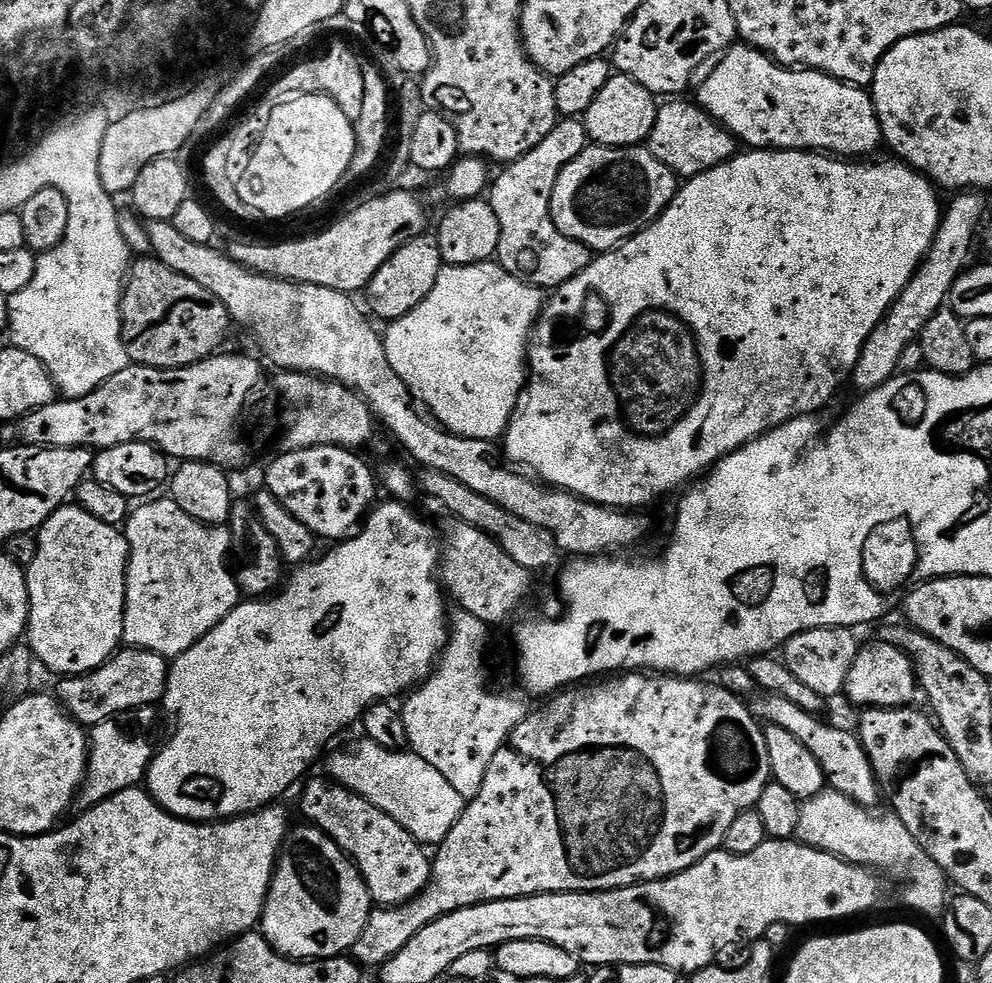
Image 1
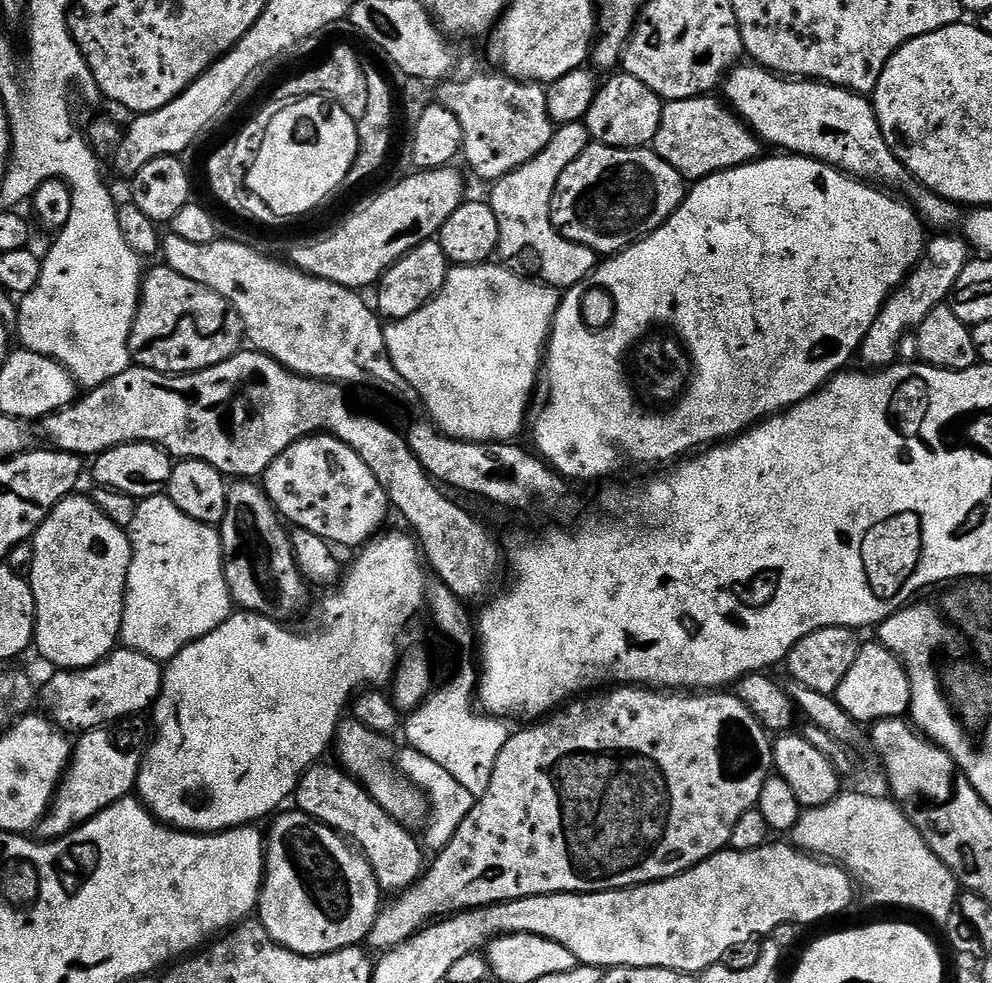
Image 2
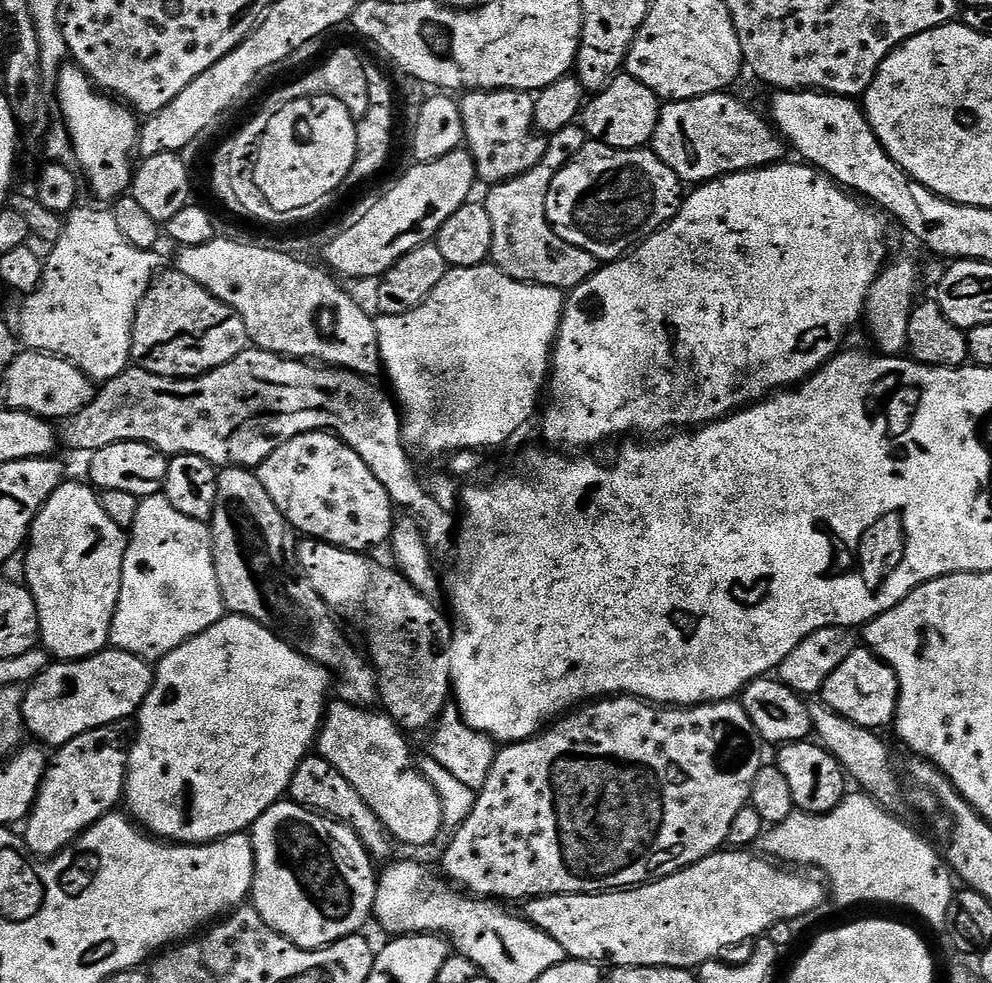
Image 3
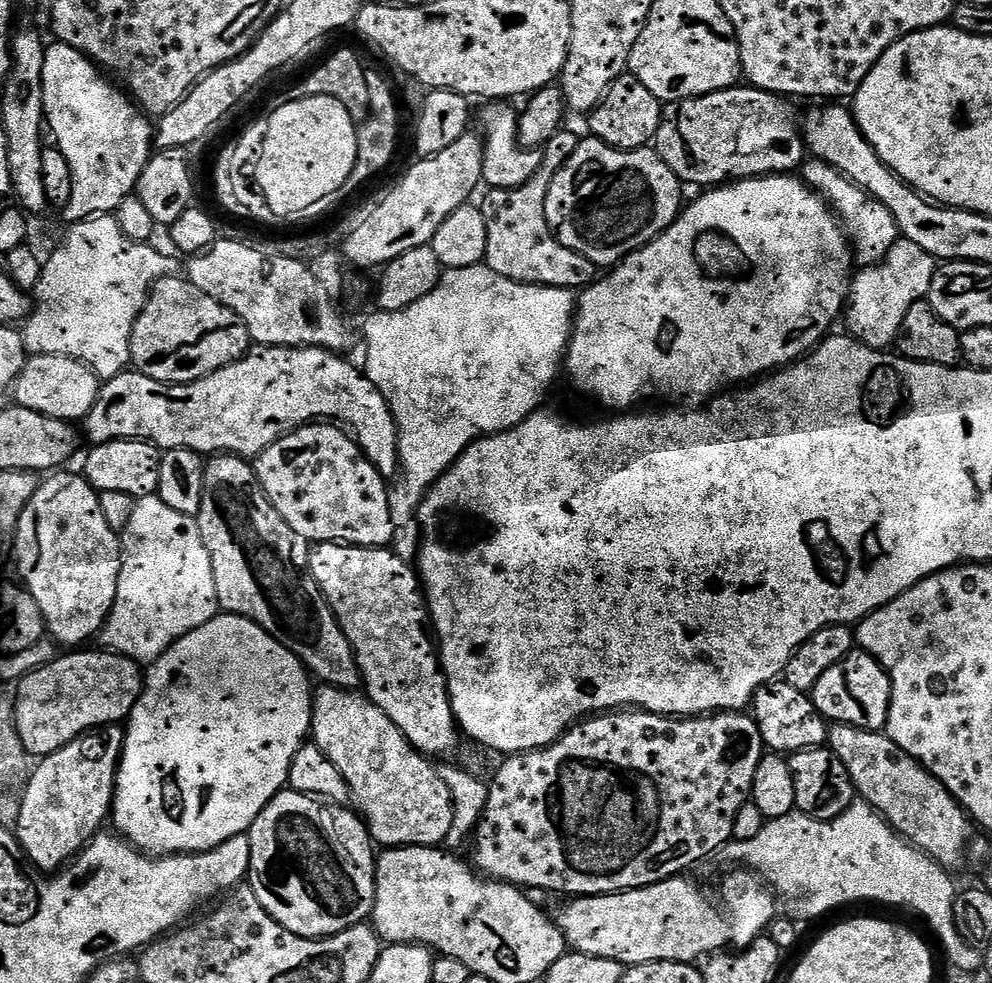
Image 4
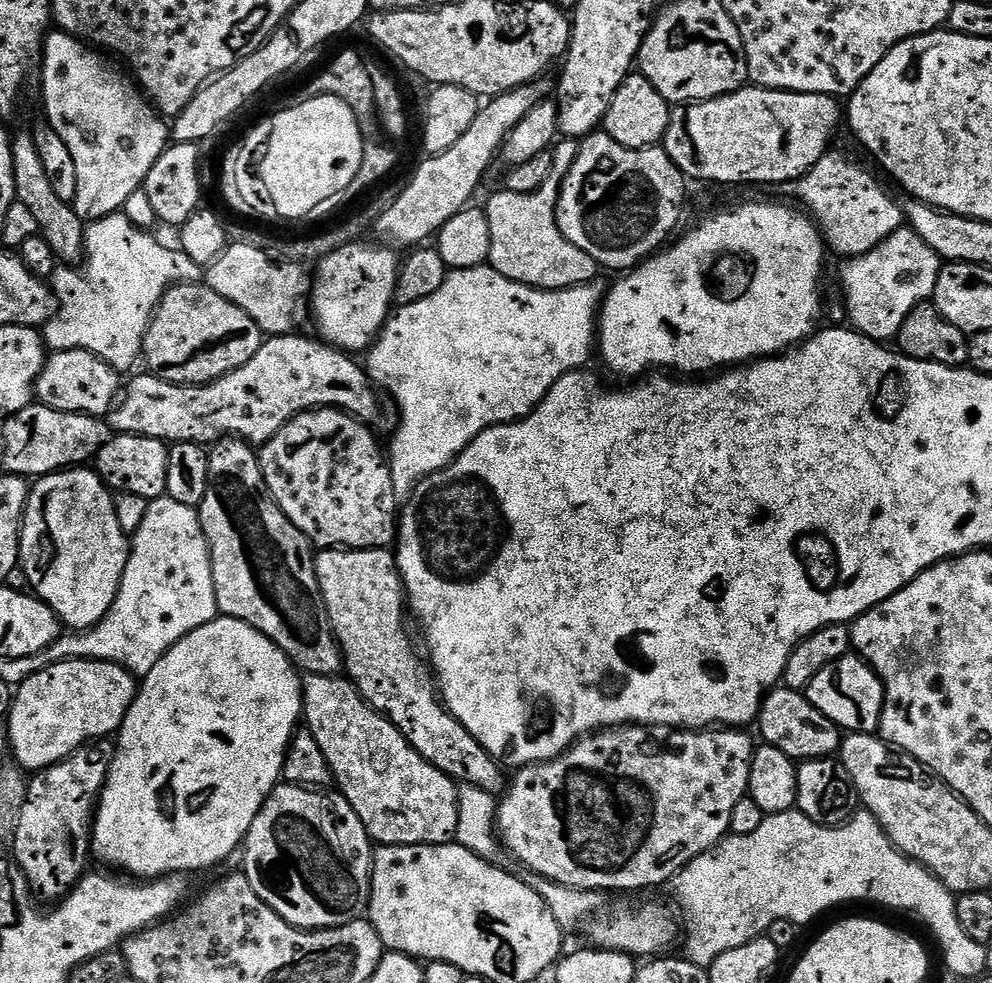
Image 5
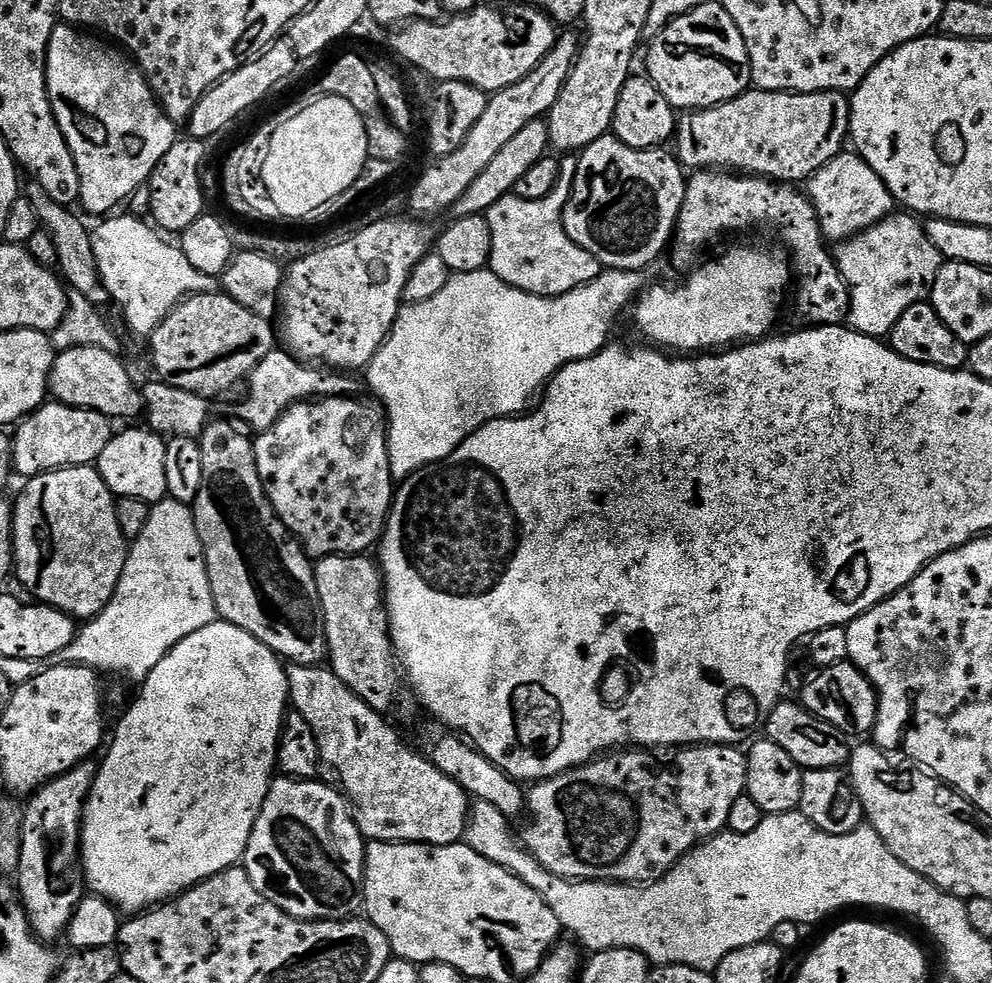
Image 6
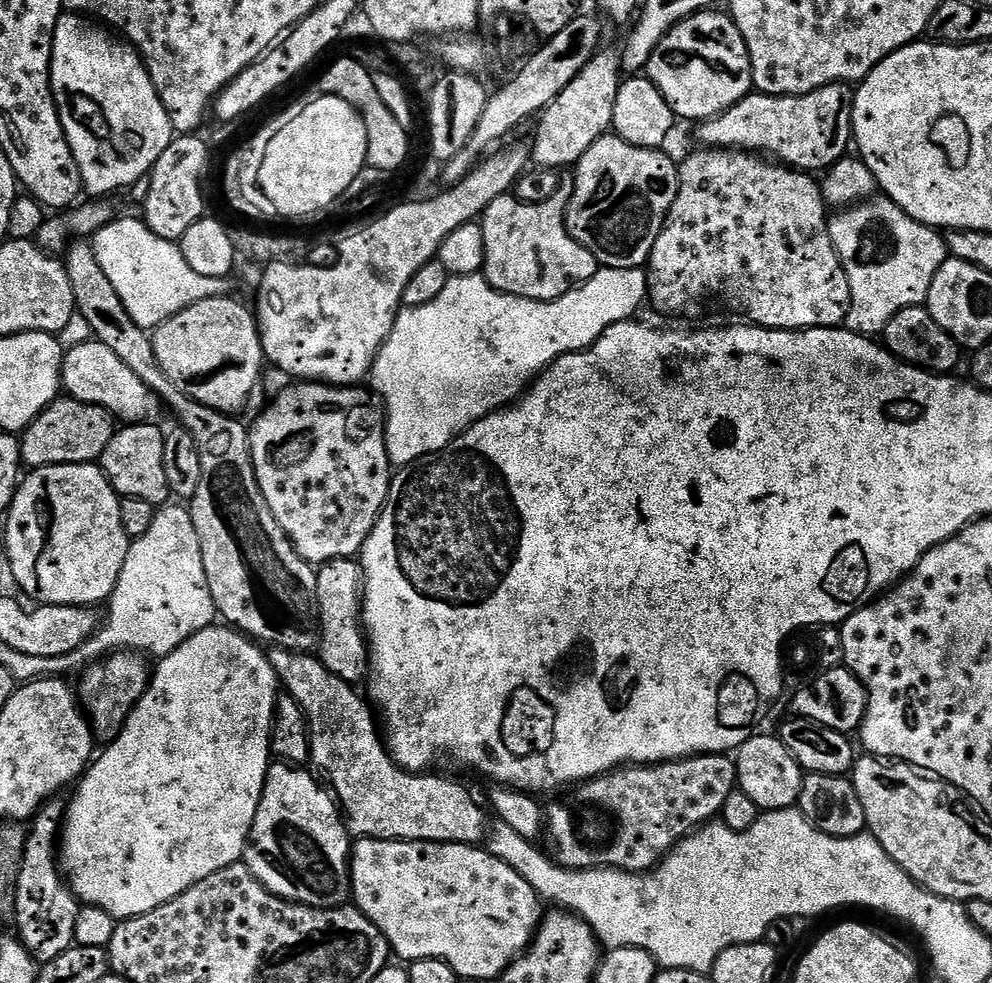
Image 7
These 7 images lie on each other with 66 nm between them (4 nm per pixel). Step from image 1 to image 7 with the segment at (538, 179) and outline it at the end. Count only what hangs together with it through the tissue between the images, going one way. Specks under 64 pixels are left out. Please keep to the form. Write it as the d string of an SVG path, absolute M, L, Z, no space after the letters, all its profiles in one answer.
M561 175L558 194L550 202L527 204L512 194L490 202L479 226L486 238L482 275L494 290L531 300L557 300L596 275L594 254L568 233L566 213L575 181L575 175Z

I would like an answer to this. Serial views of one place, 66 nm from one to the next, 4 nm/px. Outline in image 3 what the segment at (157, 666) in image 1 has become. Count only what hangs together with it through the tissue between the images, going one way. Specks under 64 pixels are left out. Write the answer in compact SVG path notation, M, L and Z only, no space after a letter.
M111 646L84 660L49 663L24 693L27 735L55 750L78 738L78 734L86 734L86 730L135 717L144 705L146 694L150 694L153 675L154 668L149 661Z

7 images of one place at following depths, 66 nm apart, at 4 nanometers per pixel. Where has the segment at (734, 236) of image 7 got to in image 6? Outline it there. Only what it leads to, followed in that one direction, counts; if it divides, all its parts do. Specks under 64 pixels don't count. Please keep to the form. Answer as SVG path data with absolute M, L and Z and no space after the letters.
M696 170L687 177L684 185L684 201L676 219L674 229L674 248L676 244L676 260L680 264L691 265L696 255L703 248L711 246L715 240L723 238L727 232L748 232L751 228L765 228L766 231L776 231L780 240L792 251L790 263L794 269L794 292L796 288L796 312L809 325L822 324L843 325L848 319L848 308L851 306L851 294L840 273L840 265L834 259L829 245L826 243L823 230L820 229L818 214L799 187L788 182L766 180L762 176L733 174L728 170Z

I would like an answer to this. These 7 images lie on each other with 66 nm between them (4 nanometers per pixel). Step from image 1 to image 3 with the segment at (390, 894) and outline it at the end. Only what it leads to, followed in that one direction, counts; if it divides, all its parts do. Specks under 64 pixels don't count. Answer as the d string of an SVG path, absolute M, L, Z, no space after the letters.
M310 754L300 763L298 770L294 770L287 795L295 804L300 804L303 808L310 808L313 812L323 812L334 820L349 824L364 843L364 849L373 861L392 860L390 859L394 847L392 835L382 826L378 814L374 814L374 810L370 810L370 806L362 802L358 790L354 790L354 786L350 786L350 782L346 782L346 778L342 778L340 771L330 762L326 762L324 756Z

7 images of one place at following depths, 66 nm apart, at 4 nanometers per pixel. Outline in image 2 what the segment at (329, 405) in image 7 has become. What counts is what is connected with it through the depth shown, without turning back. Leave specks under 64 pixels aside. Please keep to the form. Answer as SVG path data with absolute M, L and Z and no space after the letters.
M327 434L306 436L282 450L264 471L262 487L289 525L310 530L329 545L341 544L351 550L373 539L385 527L384 519L390 513L386 490L370 474L370 466L346 442Z

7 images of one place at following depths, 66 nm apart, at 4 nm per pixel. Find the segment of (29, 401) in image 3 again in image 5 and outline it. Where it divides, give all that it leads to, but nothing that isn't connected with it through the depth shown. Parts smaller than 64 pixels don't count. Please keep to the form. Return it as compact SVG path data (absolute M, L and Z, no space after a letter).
M81 348L65 352L53 351L44 361L44 369L36 379L35 399L41 404L63 412L81 412L87 416L107 417L122 388L117 369Z

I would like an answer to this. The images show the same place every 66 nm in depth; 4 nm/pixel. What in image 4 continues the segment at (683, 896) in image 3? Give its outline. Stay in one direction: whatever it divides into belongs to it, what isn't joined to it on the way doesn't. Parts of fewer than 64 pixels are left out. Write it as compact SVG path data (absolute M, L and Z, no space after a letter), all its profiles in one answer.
M736 871L740 872L730 873L720 884L720 900L724 903L721 908L694 881L684 880L688 878L678 875L645 888L632 888L628 892L609 892L602 896L569 899L567 901L569 904L560 913L555 913L554 919L564 936L565 945L574 952L581 952L594 958L610 958L625 966L663 960L691 964L699 961L699 956L707 957L709 954L727 949L724 948L727 944L736 944L732 946L740 950L747 948L759 936L765 935L766 929L777 919L778 900L773 889L751 871Z

